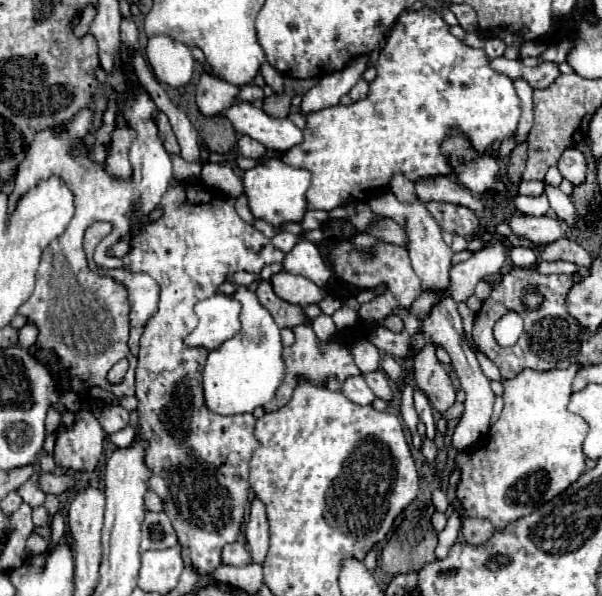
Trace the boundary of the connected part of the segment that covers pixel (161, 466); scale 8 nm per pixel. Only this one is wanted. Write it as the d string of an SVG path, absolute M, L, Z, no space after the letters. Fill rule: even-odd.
M173 178L167 194L163 194L163 200L159 202L163 214L157 220L149 220L147 216L139 222L139 208L135 206L135 210L131 210L133 228L139 232L129 238L131 250L123 256L123 268L129 272L145 272L159 284L159 310L145 324L135 368L135 396L139 402L139 430L135 440L145 440L149 444L145 450L145 462L151 470L147 486L163 500L163 512L173 522L179 542L183 544L185 564L197 570L215 570L221 566L221 548L227 542L237 540L241 524L245 522L245 508L249 502L249 460L259 448L259 440L253 434L253 414L221 416L207 410L201 380L207 350L185 346L183 338L197 326L197 314L193 310L197 300L215 294L229 274L239 270L261 272L273 262L283 262L285 254L273 246L271 238L239 218L235 212L235 198L203 186L205 184L199 180L179 182Z

